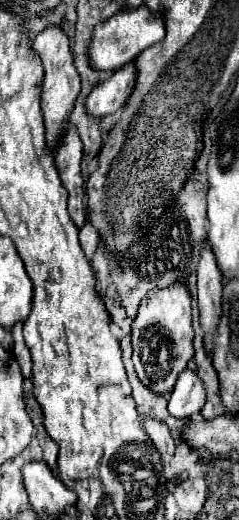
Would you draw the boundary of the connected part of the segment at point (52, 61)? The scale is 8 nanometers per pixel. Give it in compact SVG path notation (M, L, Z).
M48 25L44 31L40 31L36 35L36 39L32 41L32 49L42 59L42 65L44 65L44 79L40 83L40 89L42 89L40 103L42 103L42 113L44 113L44 121L46 121L46 141L48 141L48 147L54 149L62 135L64 123L74 107L74 101L80 93L80 77L72 63L70 39L62 27Z

